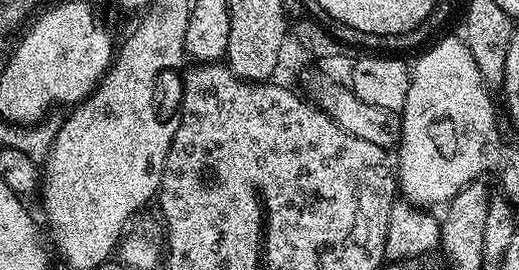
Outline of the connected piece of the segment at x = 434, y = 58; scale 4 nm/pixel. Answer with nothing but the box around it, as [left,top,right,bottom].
[395,36,503,208]

